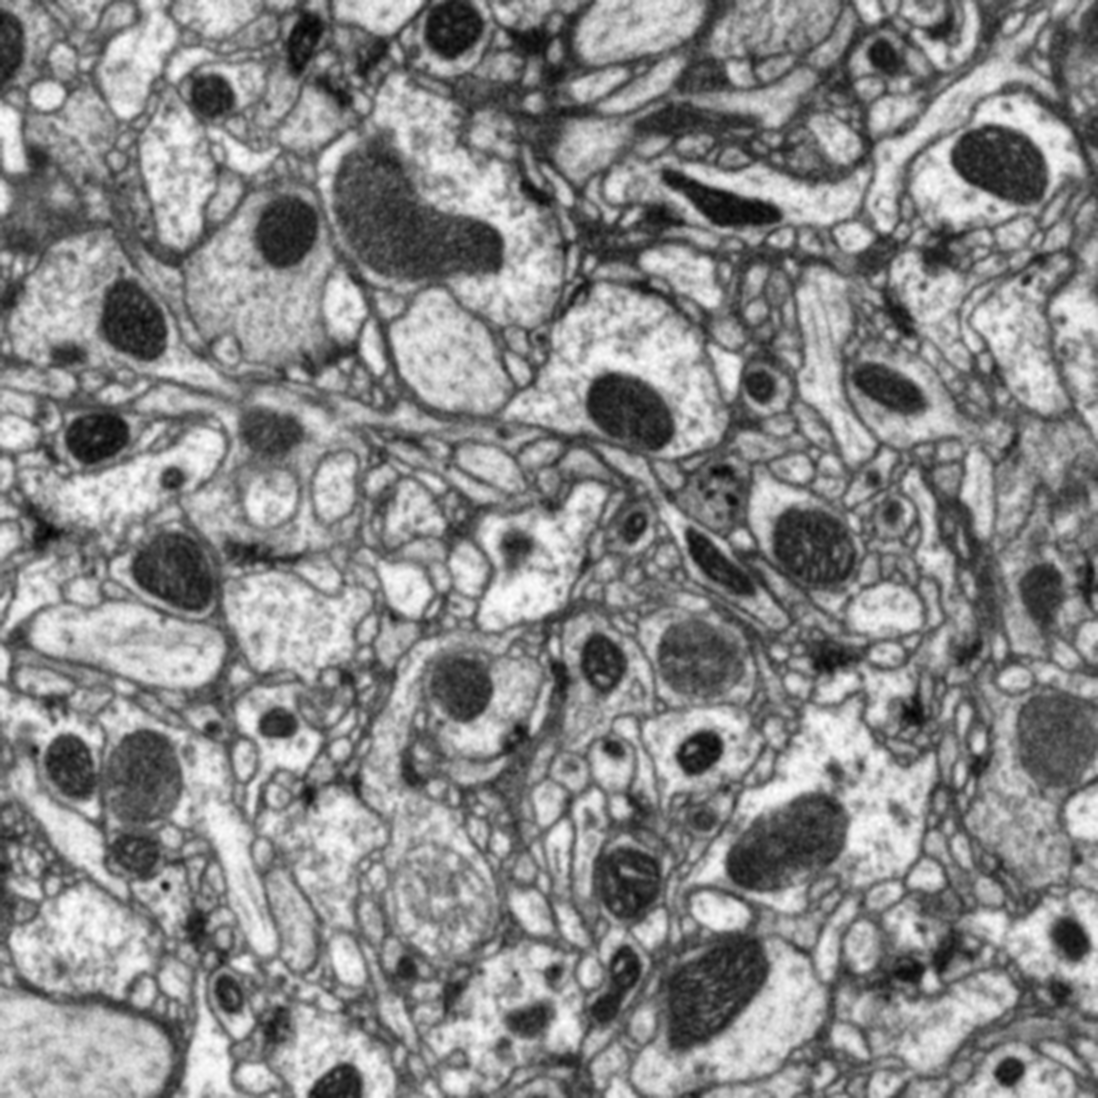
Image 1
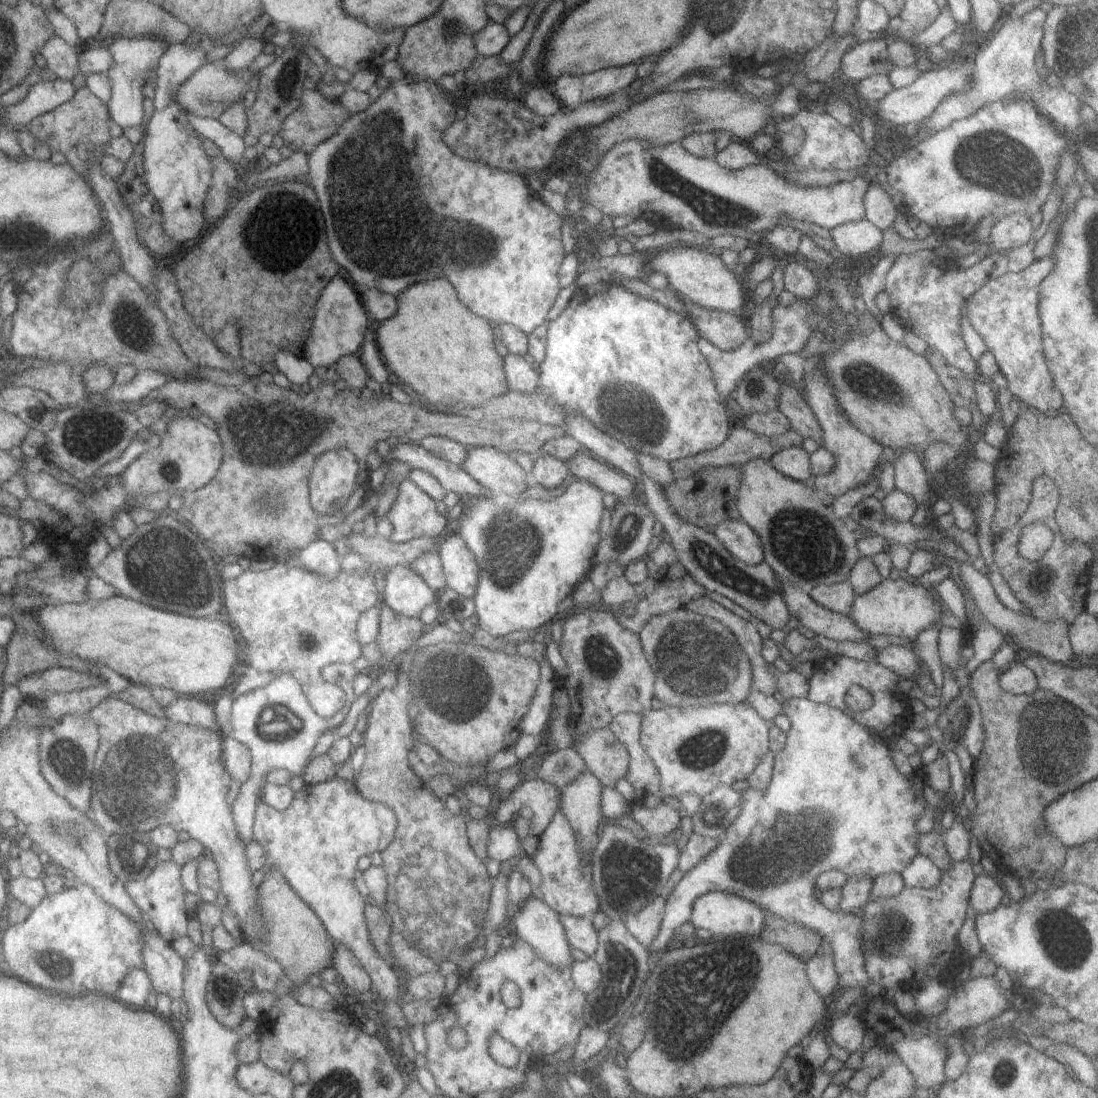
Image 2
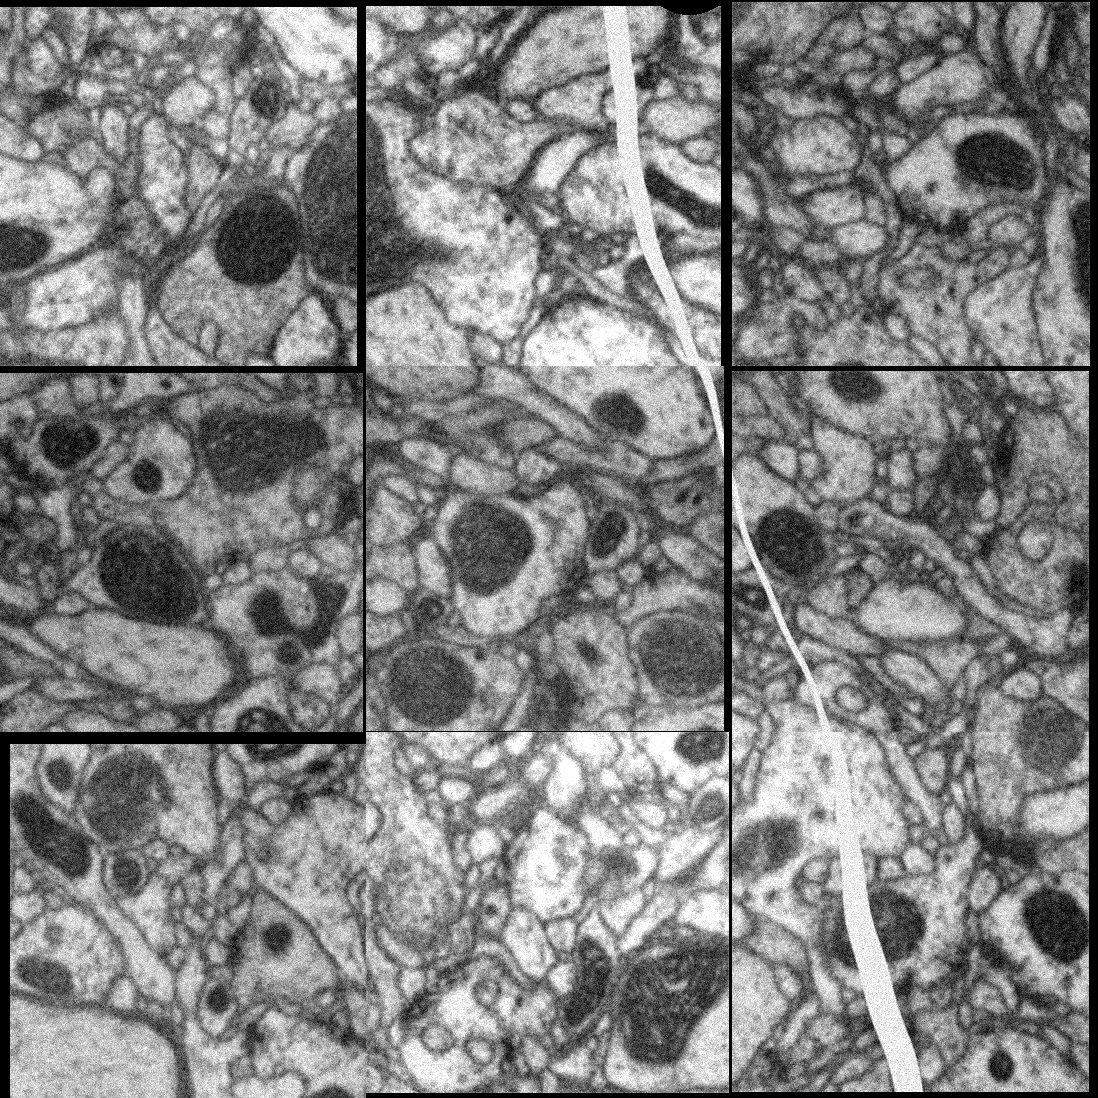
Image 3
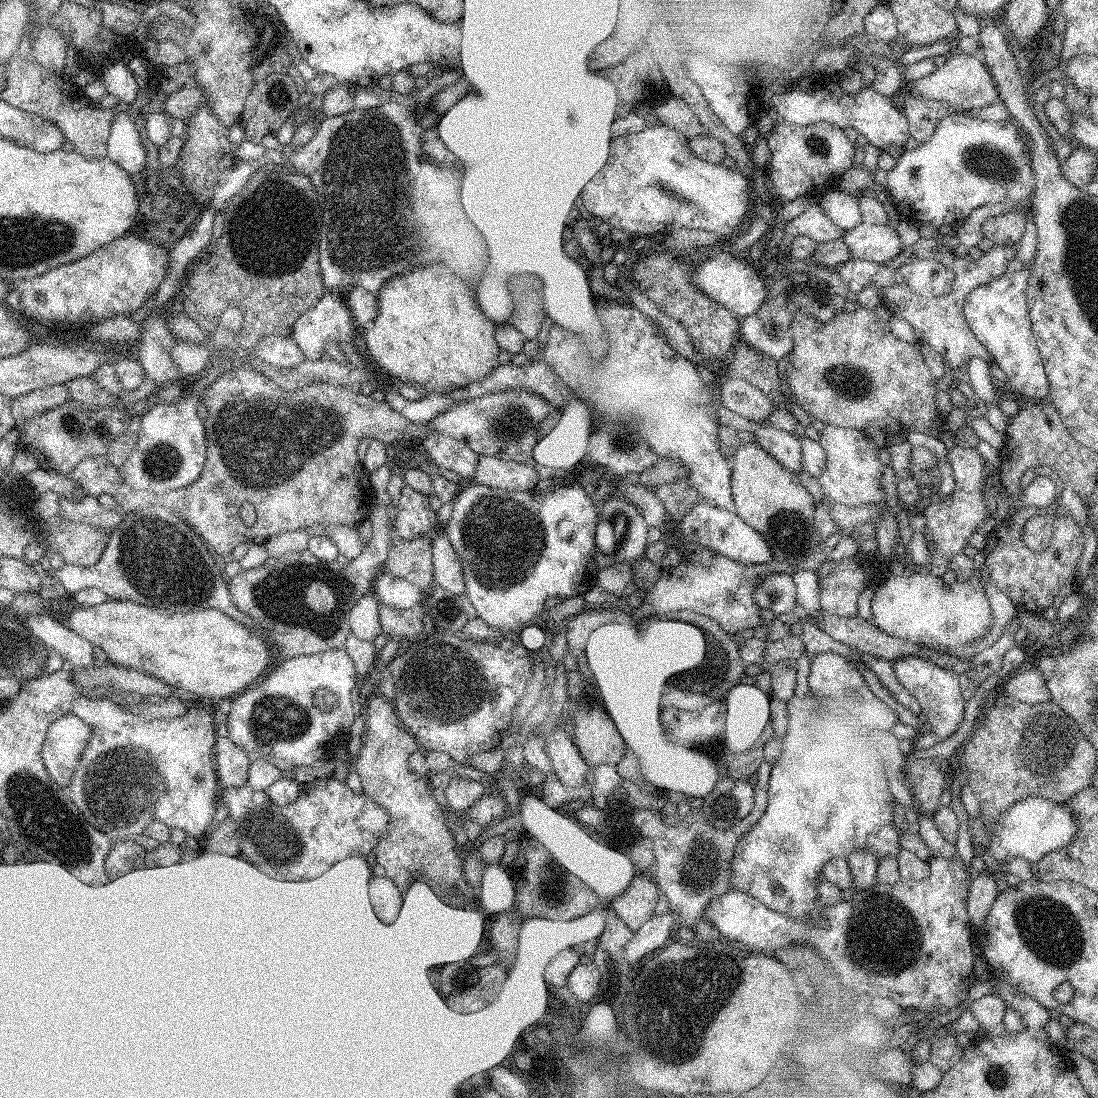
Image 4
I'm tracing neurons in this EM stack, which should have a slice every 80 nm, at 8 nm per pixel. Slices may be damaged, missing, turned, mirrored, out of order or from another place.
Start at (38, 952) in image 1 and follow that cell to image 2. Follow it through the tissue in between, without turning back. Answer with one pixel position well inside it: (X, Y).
(74, 942)

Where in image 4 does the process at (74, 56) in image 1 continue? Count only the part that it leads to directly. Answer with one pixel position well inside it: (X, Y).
(49, 49)

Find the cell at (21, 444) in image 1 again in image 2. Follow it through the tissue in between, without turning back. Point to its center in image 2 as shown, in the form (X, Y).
(0, 430)

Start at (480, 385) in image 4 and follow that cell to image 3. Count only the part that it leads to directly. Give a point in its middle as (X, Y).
(503, 381)

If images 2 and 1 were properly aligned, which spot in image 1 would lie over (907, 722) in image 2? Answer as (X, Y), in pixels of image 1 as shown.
(907, 722)

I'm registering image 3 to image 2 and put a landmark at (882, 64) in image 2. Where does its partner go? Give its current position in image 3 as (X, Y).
(883, 62)

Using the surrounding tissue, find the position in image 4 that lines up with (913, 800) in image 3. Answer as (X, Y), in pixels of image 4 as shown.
(914, 809)

